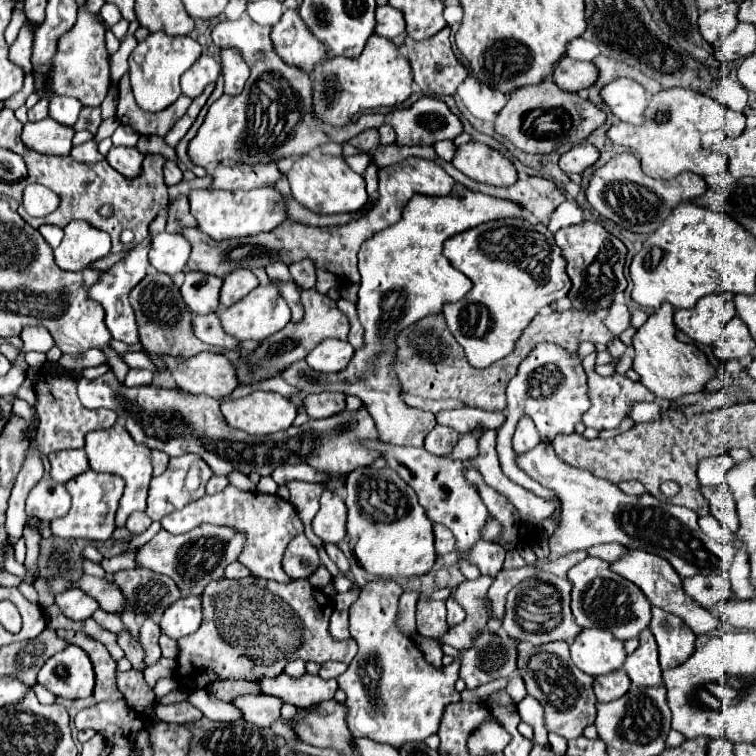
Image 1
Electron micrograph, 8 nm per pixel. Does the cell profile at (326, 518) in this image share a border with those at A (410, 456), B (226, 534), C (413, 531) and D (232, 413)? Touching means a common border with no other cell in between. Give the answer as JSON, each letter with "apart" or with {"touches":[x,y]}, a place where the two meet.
{"A":"apart","B":"apart","C":{"touches":[346,506]},"D":"apart"}

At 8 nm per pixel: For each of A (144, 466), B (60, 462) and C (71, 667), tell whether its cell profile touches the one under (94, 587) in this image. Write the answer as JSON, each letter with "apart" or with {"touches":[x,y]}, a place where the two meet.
{"A":"apart","B":"apart","C":"apart"}

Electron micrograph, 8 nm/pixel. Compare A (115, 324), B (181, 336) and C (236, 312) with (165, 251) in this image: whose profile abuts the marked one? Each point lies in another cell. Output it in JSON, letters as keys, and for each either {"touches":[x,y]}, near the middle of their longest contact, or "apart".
{"A":{"touches":[148,257]},"B":{"touches":[162,272]},"C":"apart"}

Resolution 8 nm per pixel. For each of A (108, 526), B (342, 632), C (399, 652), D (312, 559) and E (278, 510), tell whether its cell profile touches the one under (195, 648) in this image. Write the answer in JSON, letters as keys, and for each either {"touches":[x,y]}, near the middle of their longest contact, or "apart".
{"A":"apart","B":{"touches":[330,631]},"C":{"touches":[357,649]},"D":{"touches":[299,579]},"E":{"touches":[269,579]}}

